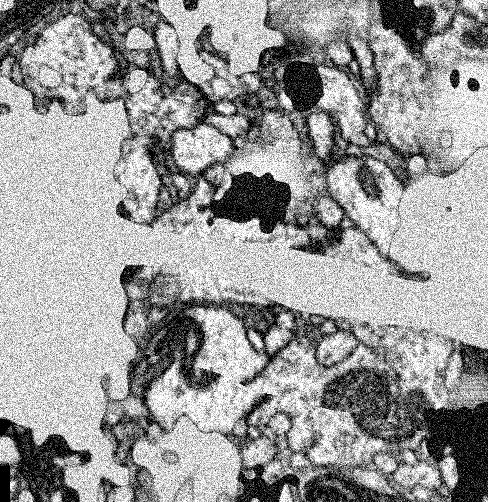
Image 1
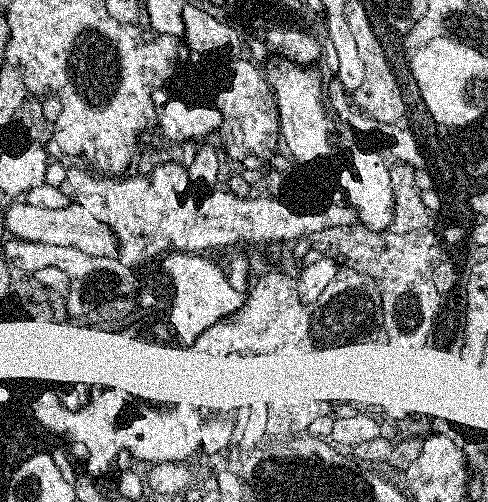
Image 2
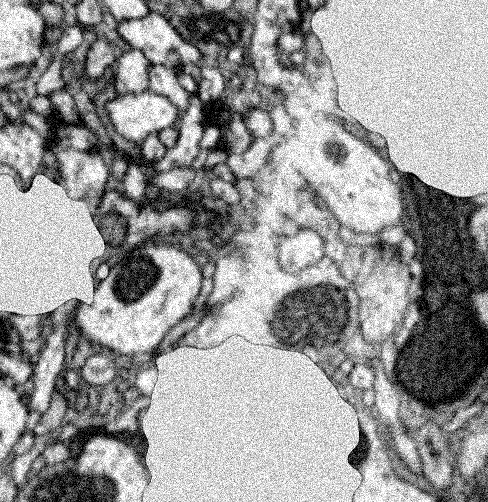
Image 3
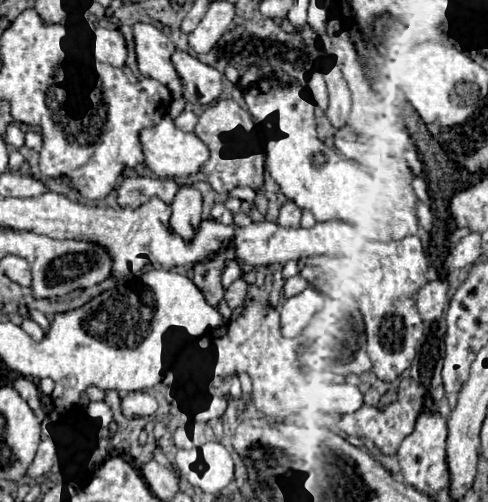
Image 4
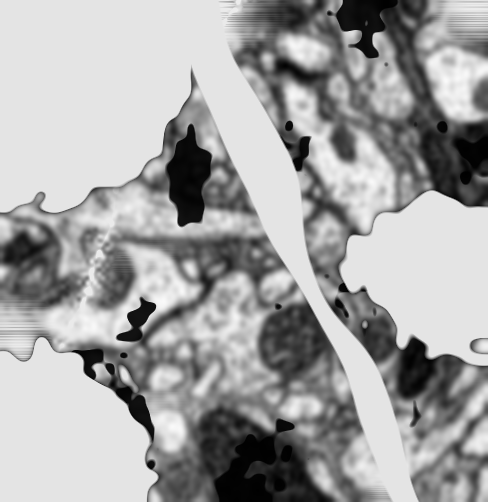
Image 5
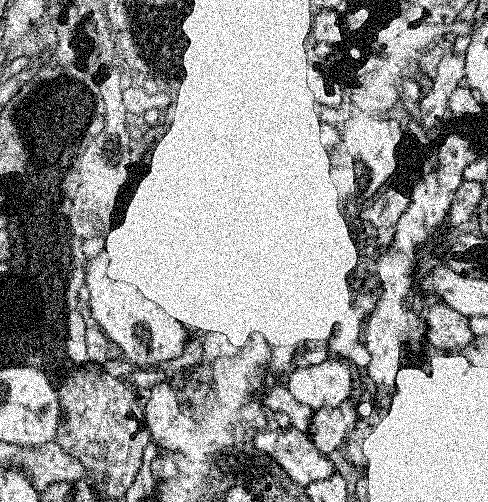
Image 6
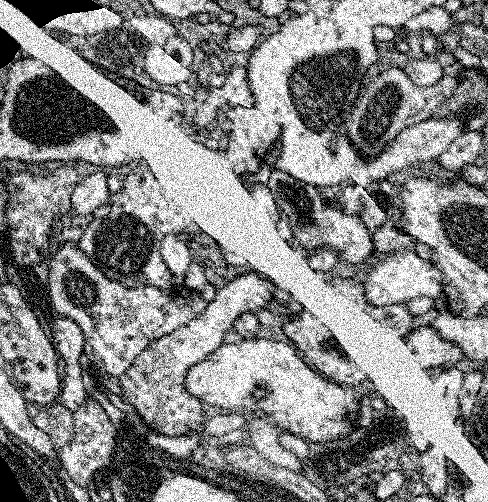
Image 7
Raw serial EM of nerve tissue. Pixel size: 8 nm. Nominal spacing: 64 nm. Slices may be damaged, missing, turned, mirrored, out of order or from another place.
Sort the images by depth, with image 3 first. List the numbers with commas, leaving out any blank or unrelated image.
3, 6, 1, 5, 2, 4, 7

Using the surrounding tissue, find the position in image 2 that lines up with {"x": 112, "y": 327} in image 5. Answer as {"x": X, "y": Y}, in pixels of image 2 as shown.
{"x": 176, "y": 433}

